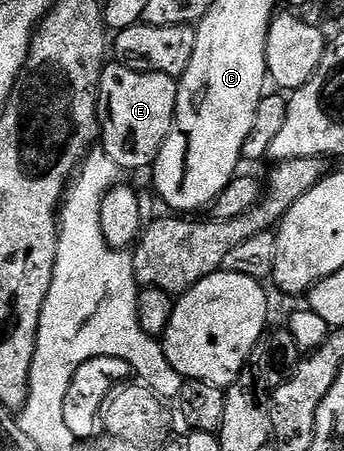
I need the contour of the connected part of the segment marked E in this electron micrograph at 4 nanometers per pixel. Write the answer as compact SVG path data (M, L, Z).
M120 63L106 64L97 98L99 145L122 171L148 170L177 119L177 81L162 73L140 73Z

